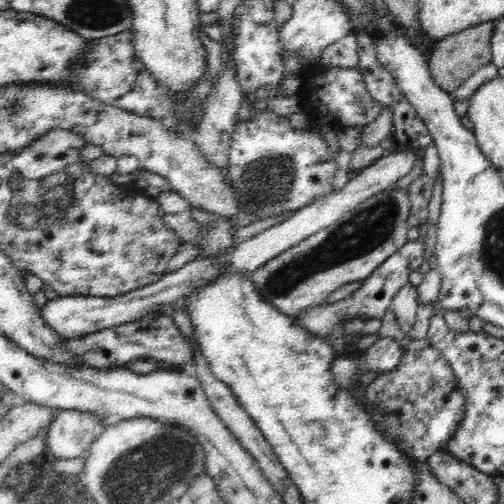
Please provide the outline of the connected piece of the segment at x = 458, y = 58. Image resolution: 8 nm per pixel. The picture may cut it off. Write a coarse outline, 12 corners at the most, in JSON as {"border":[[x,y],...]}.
{"border":[[494,22],[438,41],[428,58],[449,94],[491,61]]}

